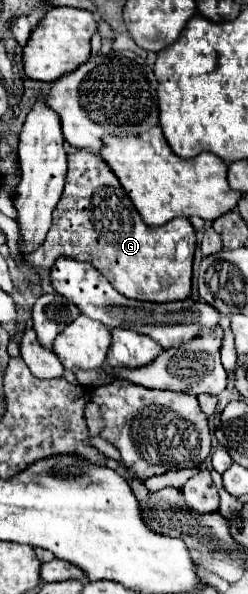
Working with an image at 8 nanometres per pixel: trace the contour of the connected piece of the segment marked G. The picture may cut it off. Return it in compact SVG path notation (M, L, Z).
M77 149L67 155L69 171L63 195L53 211L51 229L43 245L23 259L35 273L51 271L59 257L91 263L119 293L143 301L179 301L191 293L191 265L195 231L187 217L177 217L161 227L143 223L117 175L99 153Z

